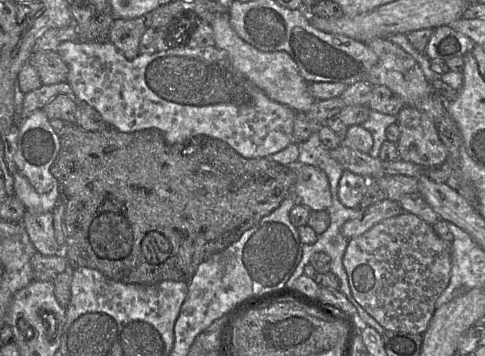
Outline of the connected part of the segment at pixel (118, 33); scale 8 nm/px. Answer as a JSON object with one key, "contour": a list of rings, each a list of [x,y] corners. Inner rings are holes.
{"contour":[[[145,17],[115,19],[110,29],[109,41],[128,60],[133,60],[140,54],[140,40],[147,28],[148,25]]]}

